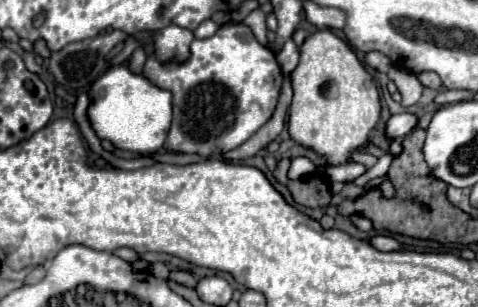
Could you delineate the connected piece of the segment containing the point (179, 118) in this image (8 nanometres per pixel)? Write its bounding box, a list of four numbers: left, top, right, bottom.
[144,22,284,158]

